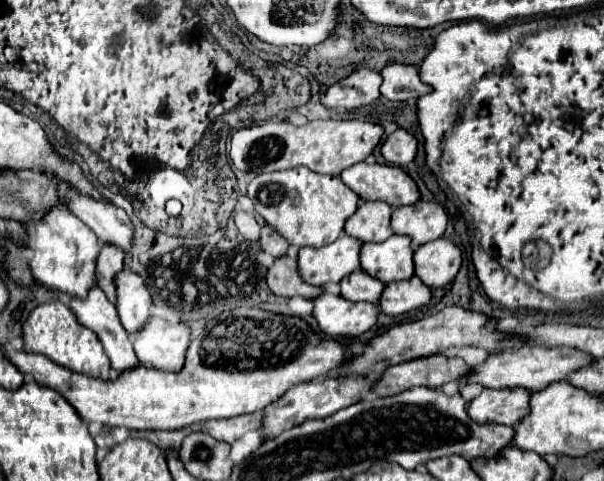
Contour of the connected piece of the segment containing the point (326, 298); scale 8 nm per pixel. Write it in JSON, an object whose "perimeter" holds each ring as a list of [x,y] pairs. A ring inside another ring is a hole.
{"perimeter":[[[327,289],[315,299],[315,319],[331,337],[355,337],[377,325],[379,305],[369,301],[345,301],[333,289]]]}

